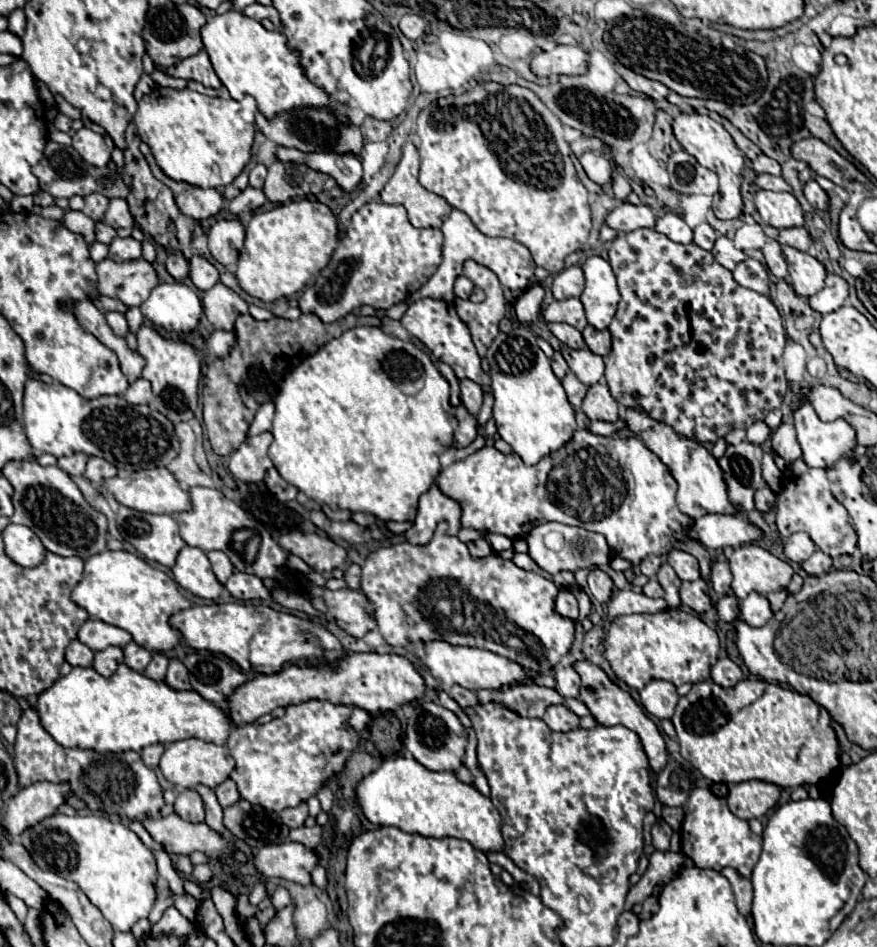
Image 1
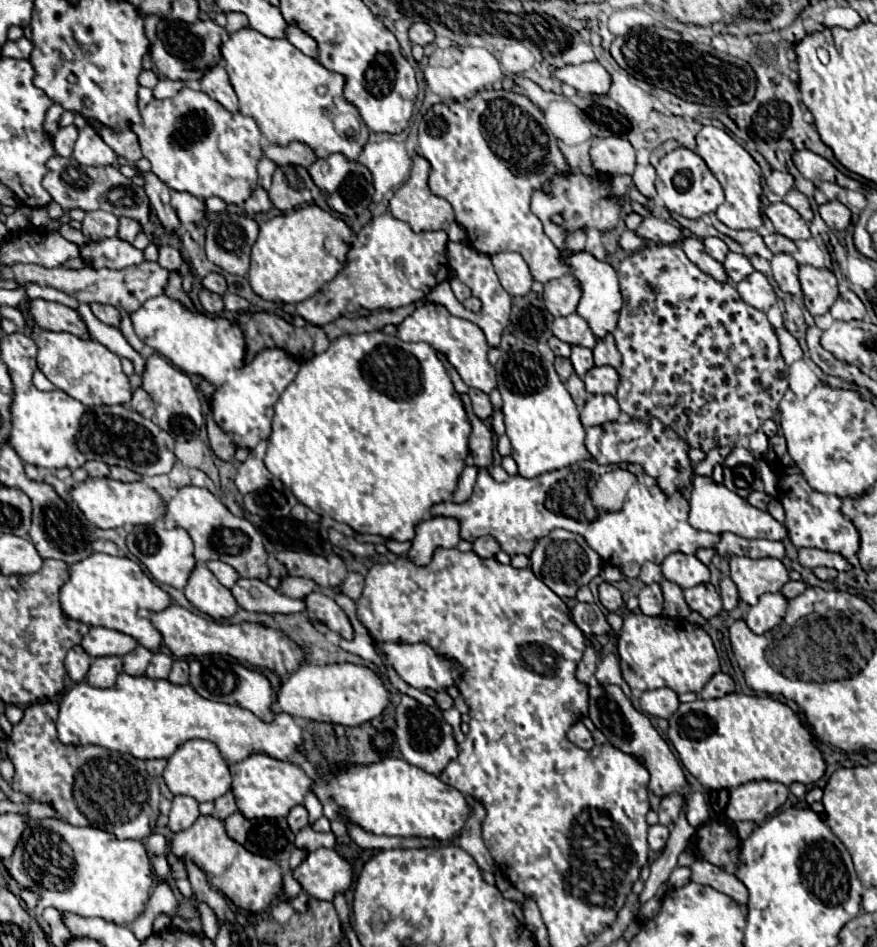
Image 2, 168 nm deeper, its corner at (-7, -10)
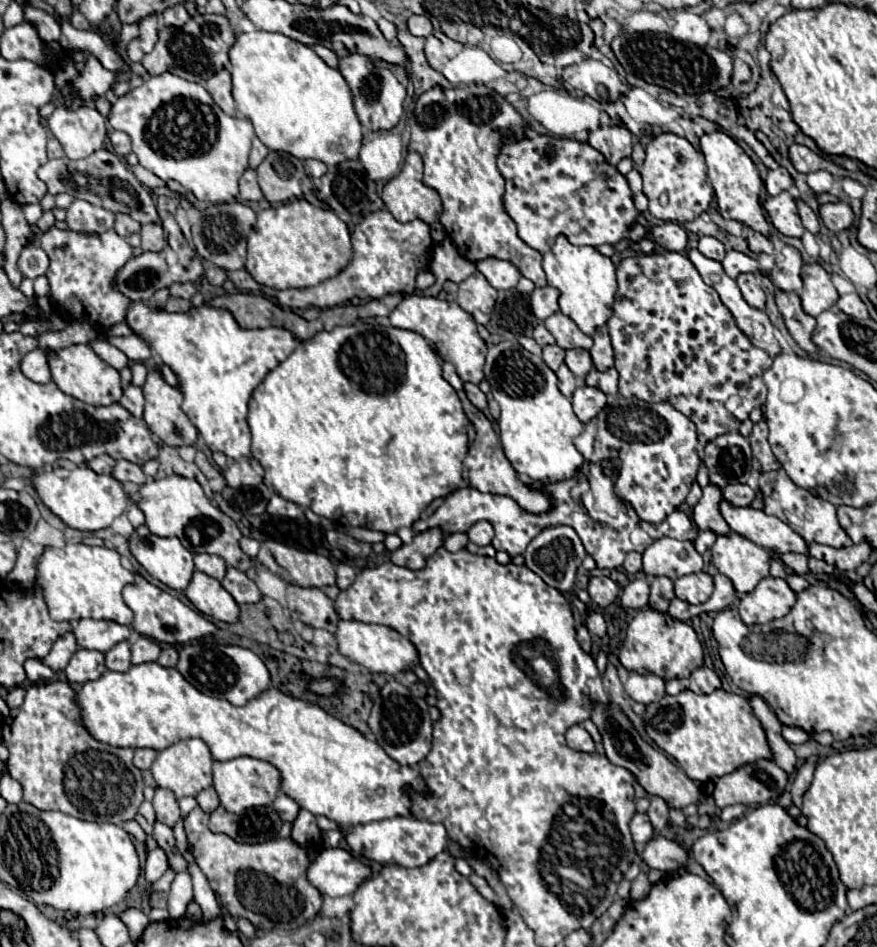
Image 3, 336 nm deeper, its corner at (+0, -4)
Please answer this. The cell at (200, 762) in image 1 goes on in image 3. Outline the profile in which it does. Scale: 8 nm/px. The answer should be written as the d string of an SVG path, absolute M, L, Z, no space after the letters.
M183 739L163 751L159 751L157 759L151 765L151 773L157 781L159 787L171 789L179 799L181 797L197 797L203 789L213 785L213 775L211 775L211 765L213 757L205 741L201 739Z

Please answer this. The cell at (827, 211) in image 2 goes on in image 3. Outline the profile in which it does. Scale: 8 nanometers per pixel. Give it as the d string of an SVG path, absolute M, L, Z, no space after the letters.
M825 203L825 205L821 205L819 213L821 213L825 227L831 231L847 229L853 223L853 211L845 203Z

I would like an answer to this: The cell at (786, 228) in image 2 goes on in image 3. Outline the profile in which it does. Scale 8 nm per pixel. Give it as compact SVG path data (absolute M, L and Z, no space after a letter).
M783 191L775 197L769 197L765 201L765 211L769 213L771 223L779 233L783 233L787 237L801 237L803 235L805 227L799 219L797 205L795 205L789 191Z

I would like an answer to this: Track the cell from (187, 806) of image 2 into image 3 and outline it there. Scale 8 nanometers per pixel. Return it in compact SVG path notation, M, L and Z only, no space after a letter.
M155 789L155 799L153 799L153 807L157 813L157 821L173 827L179 819L181 819L181 809L179 809L179 801L175 797L173 791L169 789Z

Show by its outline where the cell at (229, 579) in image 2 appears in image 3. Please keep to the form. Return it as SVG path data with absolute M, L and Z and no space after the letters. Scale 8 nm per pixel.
M195 555L195 569L199 569L199 571L203 571L203 573L221 581L225 577L227 565L217 555Z

